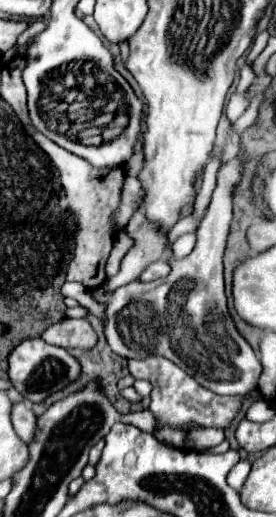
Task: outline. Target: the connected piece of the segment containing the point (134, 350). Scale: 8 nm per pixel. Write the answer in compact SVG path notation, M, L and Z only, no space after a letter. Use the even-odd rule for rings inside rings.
M232 158L220 166L218 186L196 230L196 246L182 260L174 260L172 250L166 250L172 264L172 272L166 278L148 284L136 280L112 292L104 290L104 286L92 290L94 300L104 304L104 336L116 354L124 358L160 354L220 396L246 396L256 388L256 378L260 376L260 360L238 334L228 314L222 276L222 254L232 220L232 190L240 180L240 170L242 158Z

